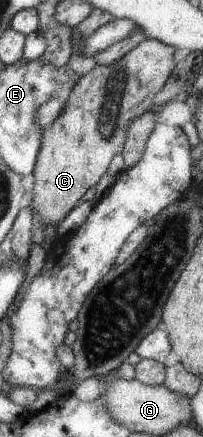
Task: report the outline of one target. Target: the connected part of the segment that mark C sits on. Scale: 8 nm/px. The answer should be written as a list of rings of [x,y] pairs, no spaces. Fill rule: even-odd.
[[[143,39],[113,64],[96,63],[91,70],[76,80],[62,111],[48,127],[42,130],[40,150],[37,154],[36,165],[33,167],[33,186],[29,204],[32,211],[40,215],[46,226],[48,224],[56,226],[59,221],[62,221],[62,218],[75,208],[73,206],[76,206],[78,199],[88,188],[98,182],[108,162],[112,160],[112,156],[122,152],[122,144],[125,144],[126,130],[129,129],[130,122],[150,105],[152,96],[164,87],[164,82],[171,74],[172,66],[174,66],[174,60],[172,60],[174,50],[158,40]]]

